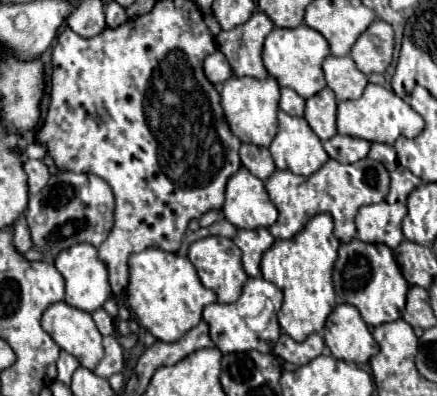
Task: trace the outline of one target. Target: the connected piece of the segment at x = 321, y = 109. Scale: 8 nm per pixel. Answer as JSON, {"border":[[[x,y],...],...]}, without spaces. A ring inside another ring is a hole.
{"border":[[[323,88],[315,96],[311,96],[305,104],[305,120],[321,140],[327,140],[337,134],[335,114],[337,114],[337,100],[331,88]]]}

